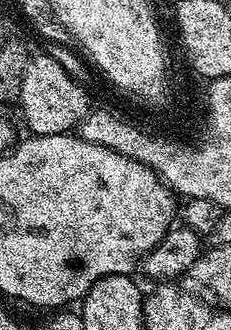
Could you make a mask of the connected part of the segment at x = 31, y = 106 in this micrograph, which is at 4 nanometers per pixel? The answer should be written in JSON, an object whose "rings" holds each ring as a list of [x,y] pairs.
{"rings":[[[34,53],[24,67],[22,86],[18,96],[22,105],[22,117],[29,132],[36,137],[60,135],[77,130],[87,115],[92,112],[86,89],[57,61],[46,53]]]}

